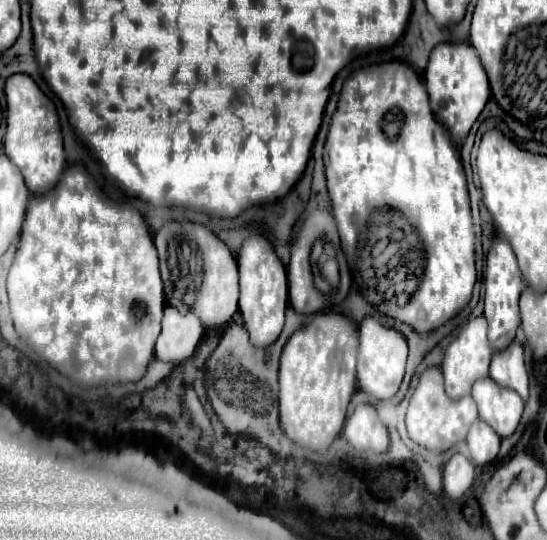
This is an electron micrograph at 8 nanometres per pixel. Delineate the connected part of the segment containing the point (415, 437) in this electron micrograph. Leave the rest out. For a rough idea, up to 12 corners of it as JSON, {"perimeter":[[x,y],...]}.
{"perimeter":[[428,368],[406,414],[408,436],[430,452],[466,440],[472,396],[452,402]]}

